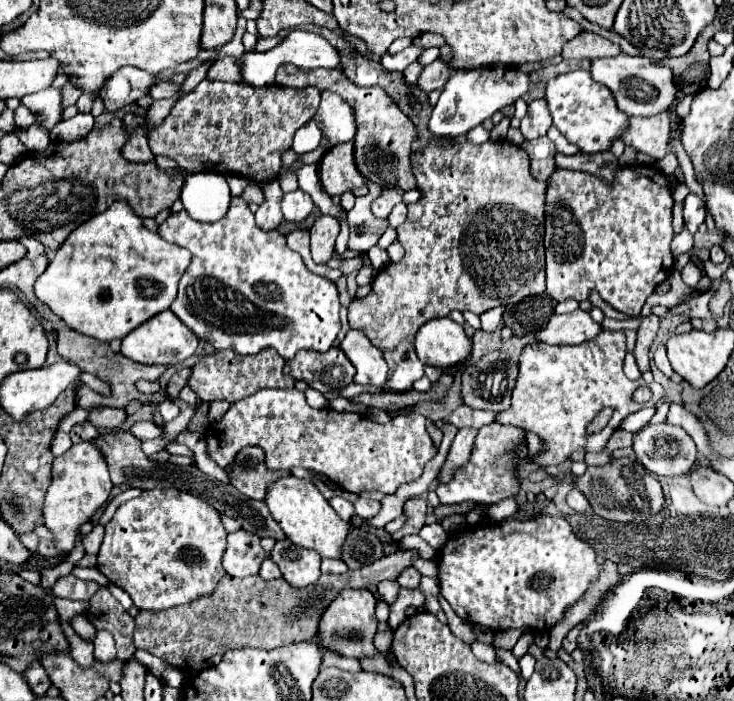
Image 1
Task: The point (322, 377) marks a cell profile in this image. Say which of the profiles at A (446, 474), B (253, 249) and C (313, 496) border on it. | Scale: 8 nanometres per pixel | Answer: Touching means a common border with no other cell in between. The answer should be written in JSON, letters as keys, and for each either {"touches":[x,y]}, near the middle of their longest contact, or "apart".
{"A":"apart","B":{"touches":[310,349]},"C":"apart"}

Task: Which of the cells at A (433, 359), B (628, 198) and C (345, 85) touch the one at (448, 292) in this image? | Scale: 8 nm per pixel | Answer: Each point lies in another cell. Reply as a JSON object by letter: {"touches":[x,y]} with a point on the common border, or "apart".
{"A":{"touches":[426,322]},"B":{"touches":[543,237]},"C":{"touches":[411,168]}}

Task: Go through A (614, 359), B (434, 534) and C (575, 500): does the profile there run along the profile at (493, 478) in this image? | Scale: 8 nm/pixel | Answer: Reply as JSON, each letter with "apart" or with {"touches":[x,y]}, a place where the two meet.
{"A":{"touches":[509,425]},"B":"apart","C":"apart"}

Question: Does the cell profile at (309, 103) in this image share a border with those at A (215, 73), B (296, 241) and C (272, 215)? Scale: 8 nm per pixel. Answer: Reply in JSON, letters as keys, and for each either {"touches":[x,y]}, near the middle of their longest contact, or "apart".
{"A":{"touches":[222,81]},"B":"apart","C":{"touches":[268,180]}}

